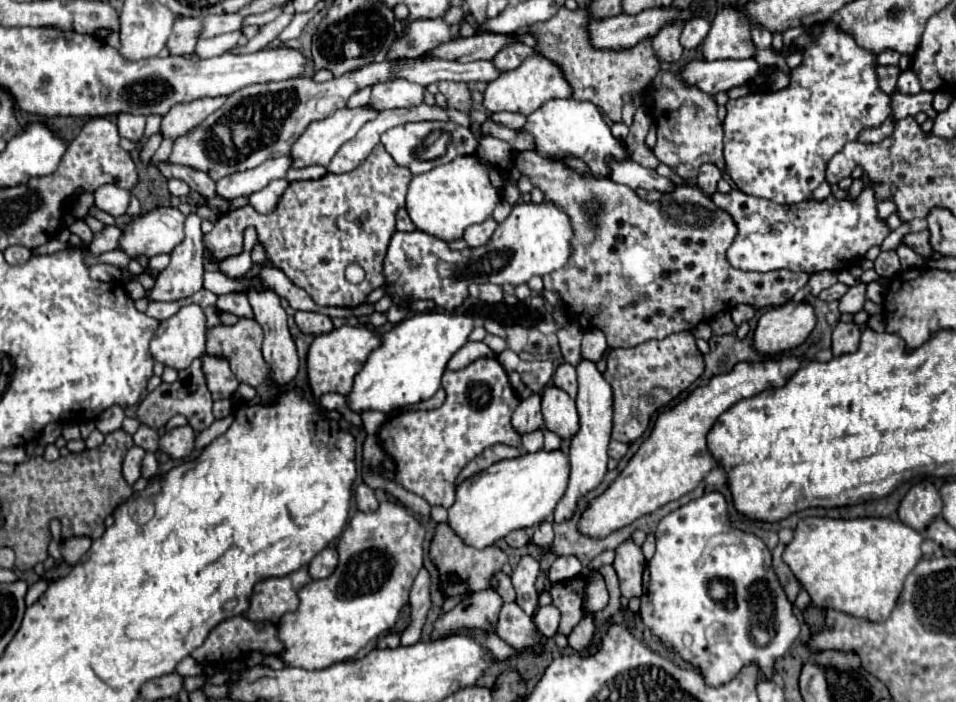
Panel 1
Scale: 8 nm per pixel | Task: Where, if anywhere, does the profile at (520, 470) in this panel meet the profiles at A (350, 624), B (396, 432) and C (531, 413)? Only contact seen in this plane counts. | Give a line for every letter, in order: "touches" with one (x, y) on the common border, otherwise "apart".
A: apart
B: touches (454, 497)
C: apart

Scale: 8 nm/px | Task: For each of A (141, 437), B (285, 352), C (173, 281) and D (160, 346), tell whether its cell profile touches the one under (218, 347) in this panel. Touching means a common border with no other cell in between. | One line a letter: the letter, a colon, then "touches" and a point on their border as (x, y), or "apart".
A: apart
B: touches (261, 347)
C: apart
D: touches (205, 340)

